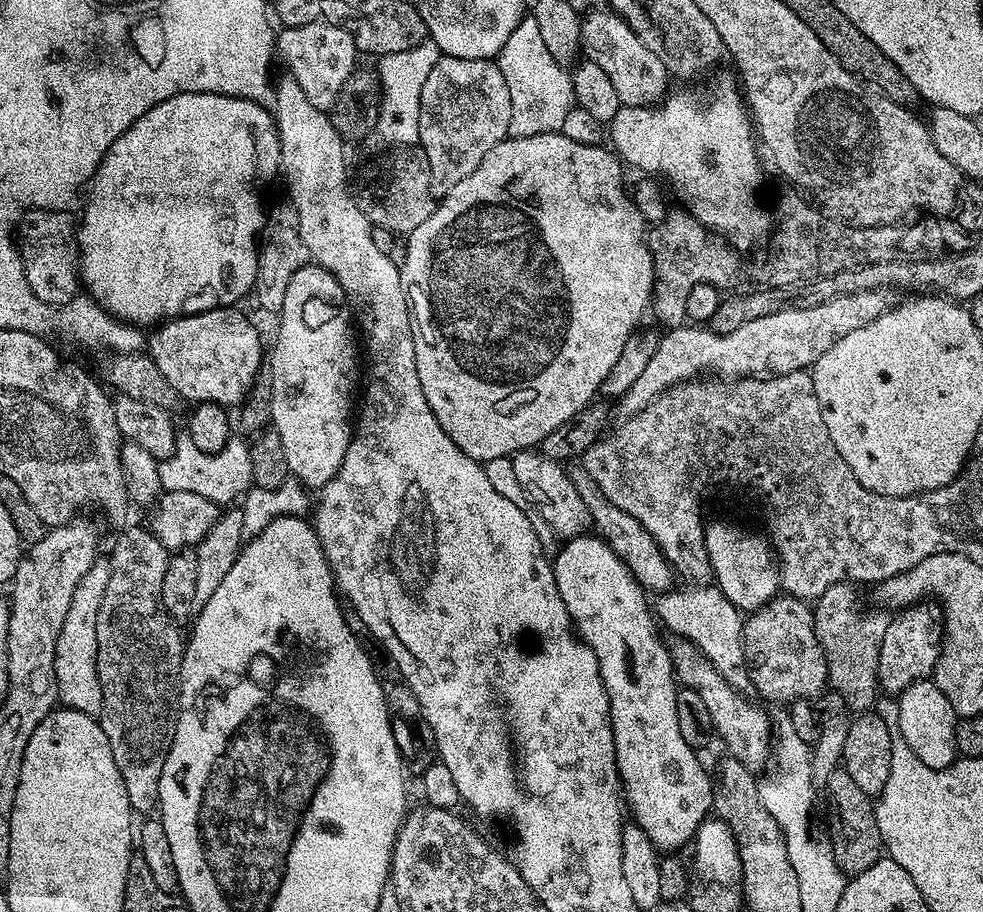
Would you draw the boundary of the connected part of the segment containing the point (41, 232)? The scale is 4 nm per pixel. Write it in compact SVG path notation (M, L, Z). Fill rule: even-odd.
M29 208L20 217L18 225L18 264L30 282L30 288L42 302L63 306L70 302L81 291L80 279L80 241L78 239L78 224L68 217L69 213L54 208Z

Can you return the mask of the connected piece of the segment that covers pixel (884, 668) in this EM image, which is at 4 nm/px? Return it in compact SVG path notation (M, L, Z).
M925 598L907 608L899 609L892 616L886 634L882 634L882 646L878 654L876 678L881 693L899 697L914 682L929 679L936 671L940 647L944 645L944 610L939 604Z

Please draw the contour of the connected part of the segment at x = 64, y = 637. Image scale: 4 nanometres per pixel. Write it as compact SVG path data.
M98 558L92 563L82 582L78 582L78 590L74 590L72 605L66 614L66 622L56 643L56 677L60 683L59 703L63 707L73 708L94 717L99 717L104 705L102 686L96 669L98 606L102 606L102 594L106 594L111 569L111 563L104 558Z

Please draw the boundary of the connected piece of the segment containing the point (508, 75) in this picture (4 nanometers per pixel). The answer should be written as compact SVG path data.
M525 14L520 25L506 38L498 57L502 74L506 78L506 87L510 89L510 133L512 136L533 136L558 132L566 114L574 107L572 78L569 69L554 62L550 50L542 43L542 34L538 34L538 22L531 14Z

